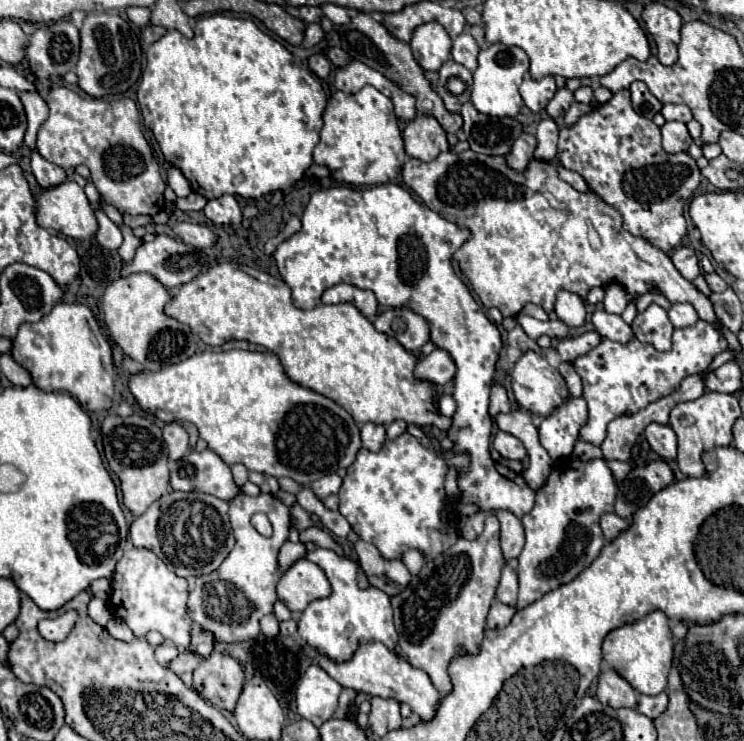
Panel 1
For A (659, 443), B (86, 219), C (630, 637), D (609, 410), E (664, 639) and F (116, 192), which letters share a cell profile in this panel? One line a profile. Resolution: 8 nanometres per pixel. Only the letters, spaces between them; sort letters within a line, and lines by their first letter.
A
B
C E
D
F

